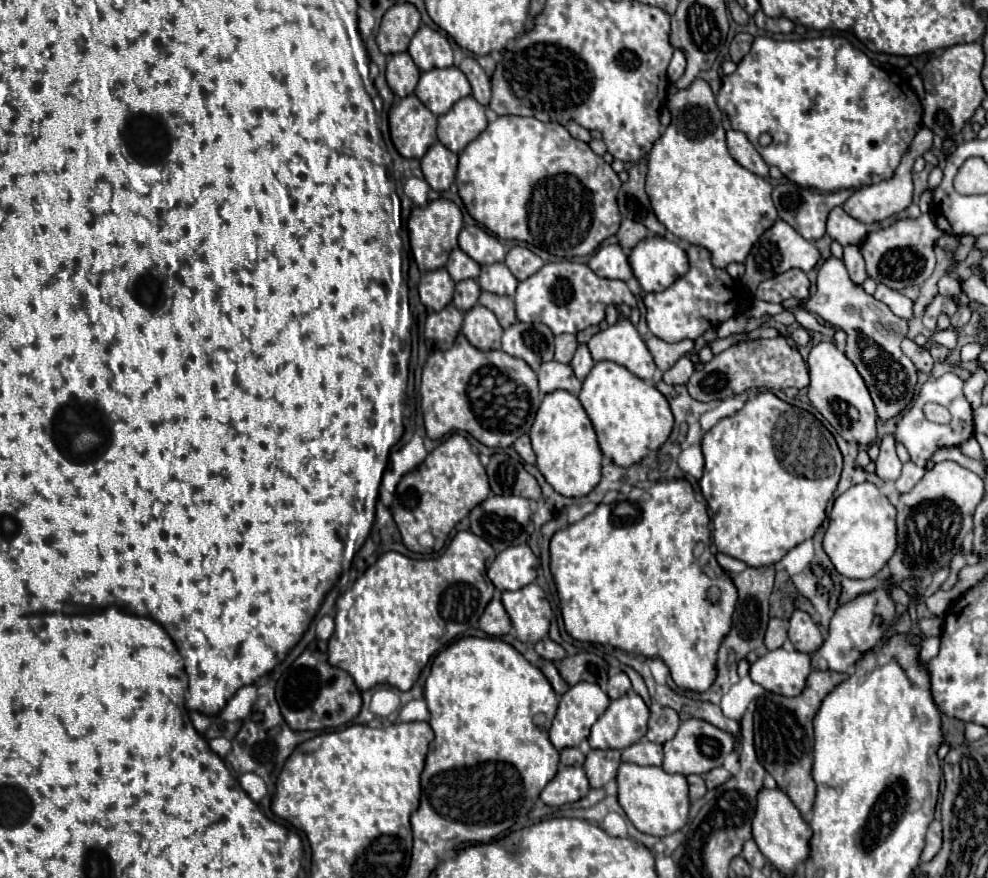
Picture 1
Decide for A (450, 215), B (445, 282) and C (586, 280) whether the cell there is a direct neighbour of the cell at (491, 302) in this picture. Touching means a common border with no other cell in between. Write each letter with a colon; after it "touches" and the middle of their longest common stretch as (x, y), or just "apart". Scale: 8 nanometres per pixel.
A: apart
B: apart
C: touches (515, 309)

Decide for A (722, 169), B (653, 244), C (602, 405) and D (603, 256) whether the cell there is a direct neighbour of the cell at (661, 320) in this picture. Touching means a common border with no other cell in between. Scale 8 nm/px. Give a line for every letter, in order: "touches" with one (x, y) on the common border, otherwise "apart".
A: touches (709, 255)
B: touches (675, 279)
C: apart
D: apart

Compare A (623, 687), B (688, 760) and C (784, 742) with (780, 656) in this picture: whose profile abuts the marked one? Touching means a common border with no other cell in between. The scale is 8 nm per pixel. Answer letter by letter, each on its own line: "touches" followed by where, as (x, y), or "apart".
A: apart
B: apart
C: touches (787, 695)

